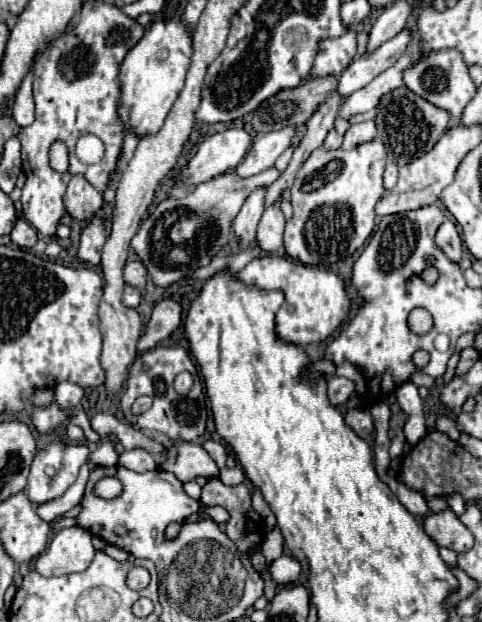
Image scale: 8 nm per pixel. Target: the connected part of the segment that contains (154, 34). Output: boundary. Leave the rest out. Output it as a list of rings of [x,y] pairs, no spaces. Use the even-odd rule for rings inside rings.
[[[161,17],[157,19],[143,39],[127,53],[125,61],[121,63],[119,81],[119,119],[125,127],[125,133],[135,133],[139,139],[147,135],[155,135],[165,117],[171,111],[173,101],[177,99],[179,91],[185,85],[185,73],[189,69],[191,57],[191,35],[185,31],[179,17]],[[161,47],[167,47],[167,57],[159,59]]]

